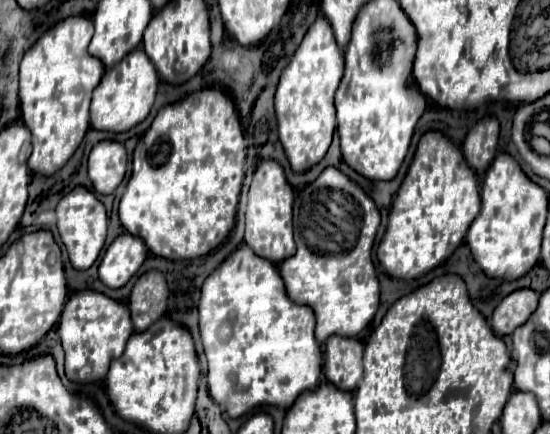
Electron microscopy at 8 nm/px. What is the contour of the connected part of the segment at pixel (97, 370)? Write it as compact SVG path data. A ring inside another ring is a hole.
M85 290L73 294L65 310L61 314L61 320L57 324L57 332L65 350L65 374L71 382L99 382L105 380L105 374L115 358L119 358L125 350L125 344L129 336L133 334L133 324L129 310L107 298L105 294Z

